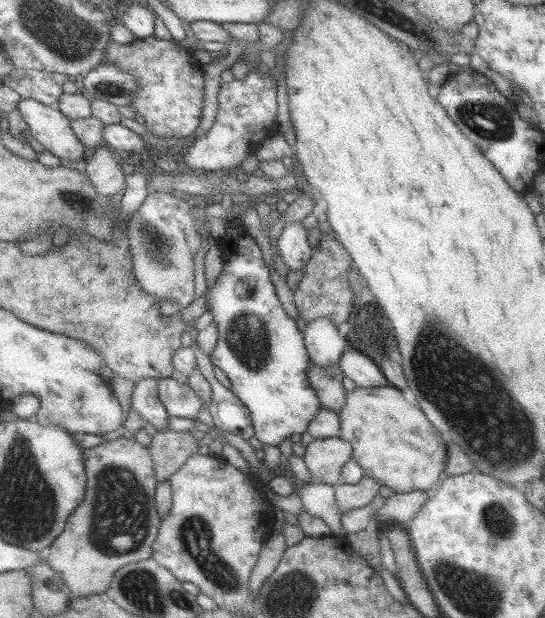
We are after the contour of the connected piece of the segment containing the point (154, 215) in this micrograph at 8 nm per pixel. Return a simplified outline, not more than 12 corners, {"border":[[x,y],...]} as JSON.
{"border":[[150,193],[127,221],[141,286],[192,305],[201,230],[191,201]]}

